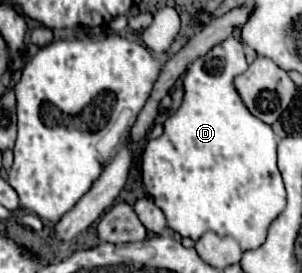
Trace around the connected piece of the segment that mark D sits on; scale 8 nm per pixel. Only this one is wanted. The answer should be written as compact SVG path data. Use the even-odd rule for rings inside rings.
M226 38L224 42L220 42L218 46L214 46L208 54L204 54L202 58L196 58L186 74L184 74L184 100L182 100L182 106L172 114L168 116L168 120L164 122L164 134L156 140L148 140L146 148L144 148L144 154L142 154L142 184L144 188L148 190L148 194L152 196L152 200L156 202L156 206L164 212L166 220L168 220L168 226L178 232L182 238L192 238L194 242L200 240L200 236L204 232L216 232L218 236L232 236L242 252L246 250L256 250L258 246L262 246L262 242L266 240L266 230L270 226L270 222L284 210L286 206L286 192L284 192L284 182L282 182L282 176L280 176L280 170L278 170L278 164L276 164L276 144L278 144L278 138L274 134L274 130L264 124L262 120L254 118L248 108L242 104L238 92L234 90L234 76L242 74L248 70L248 62L246 62L246 54L244 54L244 42L240 38Z

